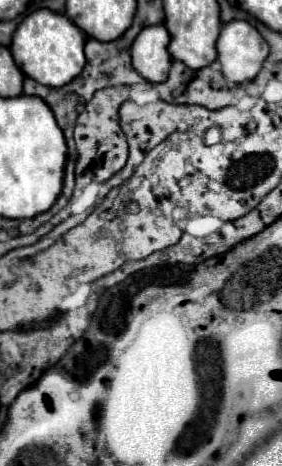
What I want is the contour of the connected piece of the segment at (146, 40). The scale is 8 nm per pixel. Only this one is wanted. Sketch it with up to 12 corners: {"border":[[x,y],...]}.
{"border":[[164,24],[144,28],[130,54],[144,80],[164,82],[172,58]]}

